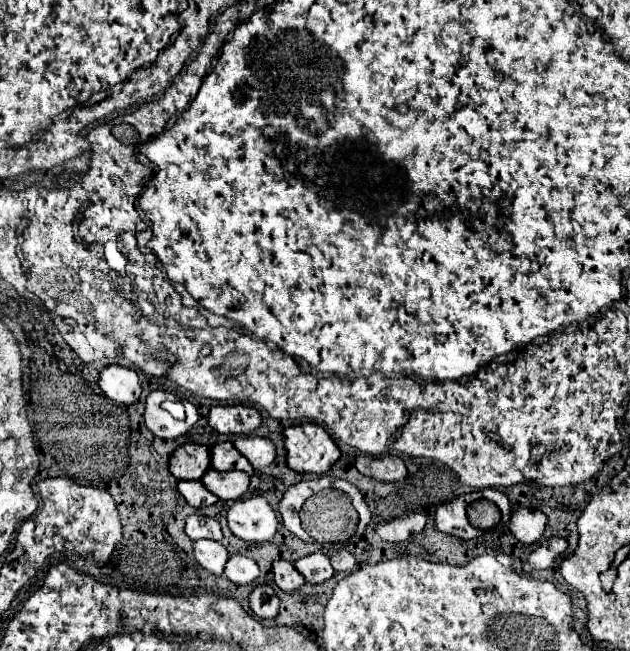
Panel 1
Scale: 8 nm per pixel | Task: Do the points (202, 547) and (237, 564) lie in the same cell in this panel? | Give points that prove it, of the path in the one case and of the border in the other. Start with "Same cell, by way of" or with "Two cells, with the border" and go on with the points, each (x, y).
Two cells, with the border (223, 576), (224, 567), (228, 562), (229, 555)

